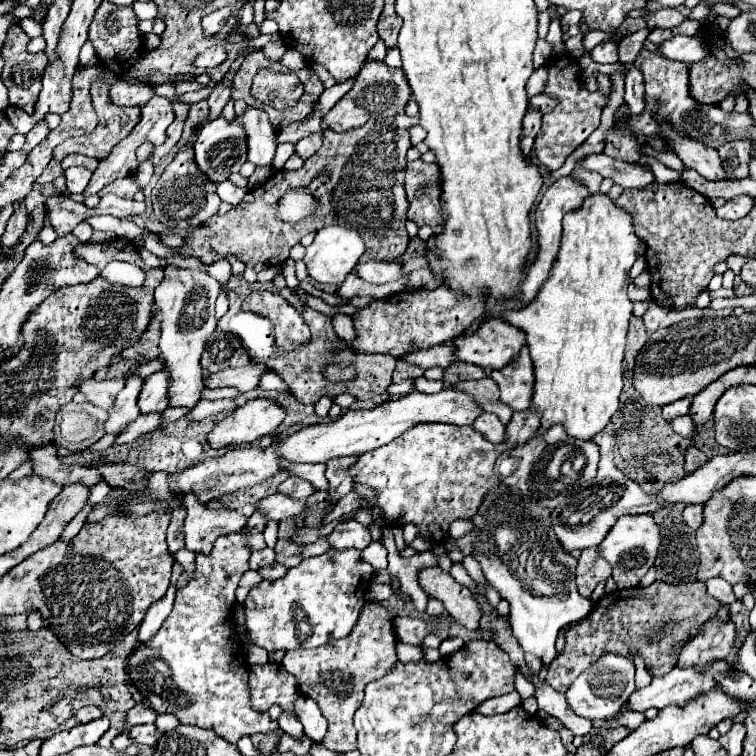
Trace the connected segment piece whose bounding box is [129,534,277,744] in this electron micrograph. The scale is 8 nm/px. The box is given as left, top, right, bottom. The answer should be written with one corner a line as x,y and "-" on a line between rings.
249,534
219,536
211,554
197,554
197,570
191,582
185,588
177,590
173,612
167,616
161,630
151,638
151,642
143,644
129,656
131,682
137,690
145,694
157,714
175,714
181,724
213,730
217,736
225,738
231,744
237,744
237,740
243,736
253,736
257,732
269,732
277,728
277,722
273,722
267,712
259,712
251,706
247,684
249,672
247,666
239,666
243,656
237,654
243,654
243,648
229,618
229,610
235,606
237,584
241,576
249,570
251,550
245,546
247,536

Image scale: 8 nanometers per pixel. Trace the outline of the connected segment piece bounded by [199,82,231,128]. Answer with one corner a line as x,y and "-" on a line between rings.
219,82
217,86
215,86
215,90
213,90
213,94
209,96
209,116
199,124
199,128
203,126
203,124
207,124
207,122
211,122
211,120
215,120
215,118
219,118
221,116
221,110
223,110
223,106
227,104
231,100
231,88
229,86
225,86
223,82

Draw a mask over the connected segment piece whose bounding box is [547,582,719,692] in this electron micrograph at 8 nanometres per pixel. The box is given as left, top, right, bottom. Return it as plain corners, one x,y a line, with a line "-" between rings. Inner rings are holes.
653,582
647,588
617,590
601,598
587,618
571,624
571,630
567,632
565,652
555,658
551,662
551,668
547,670
547,684
553,686
557,692
565,692
567,684
571,684
575,676
589,668
591,660
603,656
603,652
623,652
623,656
631,658
635,652
639,652
645,658
647,670
653,676
661,676
675,666
675,660
679,656
679,652
671,656
671,646
687,636
687,628
691,628
691,624
703,624
703,620
709,620
715,608
719,608
719,602
707,594
703,582

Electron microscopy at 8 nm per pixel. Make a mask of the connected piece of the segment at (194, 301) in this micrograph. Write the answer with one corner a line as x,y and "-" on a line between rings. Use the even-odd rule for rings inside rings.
175,264
165,268
161,284
155,288
155,304
161,312
161,356
167,360
167,370
171,374
171,406
189,406
193,408
201,400
203,390
203,368
199,356
203,354
203,344
207,336
217,326
215,320
215,300
219,294
219,282
211,278
205,270
187,270

